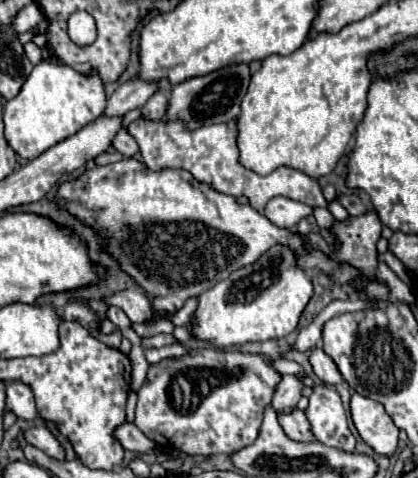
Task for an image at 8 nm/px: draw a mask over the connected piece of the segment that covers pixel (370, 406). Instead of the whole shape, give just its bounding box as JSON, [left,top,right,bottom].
[351,393,399,457]

